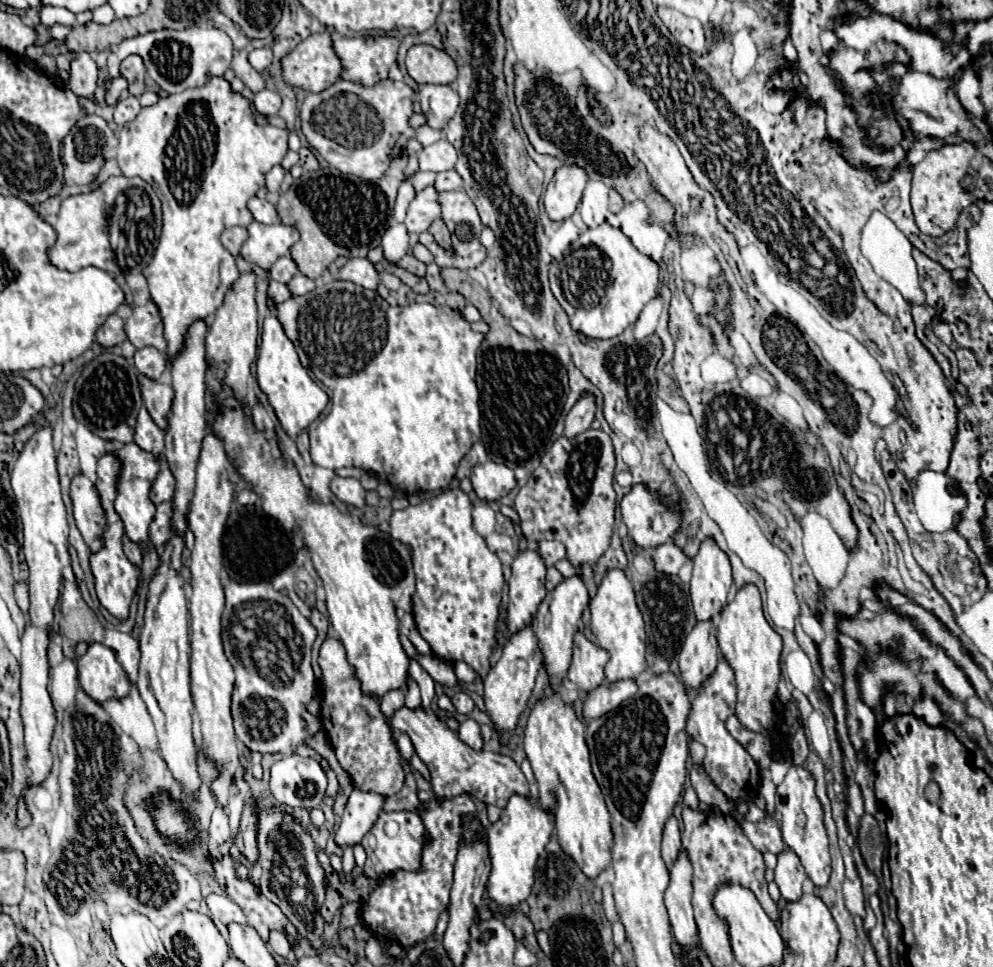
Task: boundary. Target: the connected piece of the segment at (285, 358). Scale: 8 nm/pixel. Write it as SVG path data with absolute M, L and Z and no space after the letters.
M276 315L264 319L262 327L262 345L258 351L258 383L262 391L268 395L276 417L280 419L284 431L290 437L296 437L302 429L306 429L326 407L328 395L310 379L308 371L302 367L298 353L292 341L286 337Z

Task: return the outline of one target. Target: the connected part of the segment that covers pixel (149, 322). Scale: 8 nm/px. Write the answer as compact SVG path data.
M148 301L146 305L134 307L130 319L124 325L124 331L130 343L138 349L156 347L158 351L166 351L168 347L164 339L164 323L160 319L160 311L152 301Z

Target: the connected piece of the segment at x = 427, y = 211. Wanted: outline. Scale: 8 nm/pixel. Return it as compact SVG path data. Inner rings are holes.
M428 185L420 193L416 193L414 201L408 207L406 215L406 227L410 233L422 233L428 231L430 223L440 217L440 203L438 203L438 191L436 187Z

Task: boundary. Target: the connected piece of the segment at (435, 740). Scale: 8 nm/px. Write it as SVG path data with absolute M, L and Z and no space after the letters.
M402 705L392 715L392 727L410 737L416 755L430 769L434 799L454 799L460 793L468 793L478 797L486 805L496 805L504 809L512 793L530 793L528 781L512 757L488 749L472 751L466 743L458 739L456 731L452 731L446 721L442 721L434 711L428 711L424 707L408 709L406 705Z

